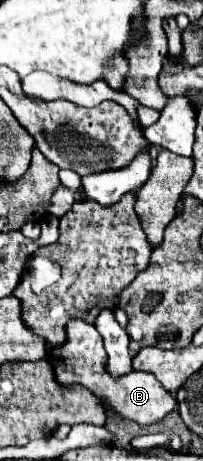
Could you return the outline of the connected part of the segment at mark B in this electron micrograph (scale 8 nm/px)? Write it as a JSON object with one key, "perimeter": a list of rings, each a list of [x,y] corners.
{"perimeter":[[[72,318],[66,326],[66,336],[68,338],[66,338],[64,346],[48,352],[48,358],[52,360],[52,366],[56,372],[56,380],[60,384],[88,386],[100,398],[100,402],[108,404],[116,414],[130,418],[130,420],[138,422],[140,426],[160,422],[166,414],[170,414],[176,408],[176,398],[168,390],[164,390],[164,386],[160,386],[160,382],[156,380],[154,374],[134,370],[126,376],[112,380],[108,376],[108,372],[102,368],[106,354],[104,354],[100,332],[92,324],[86,324],[84,320]]]}

